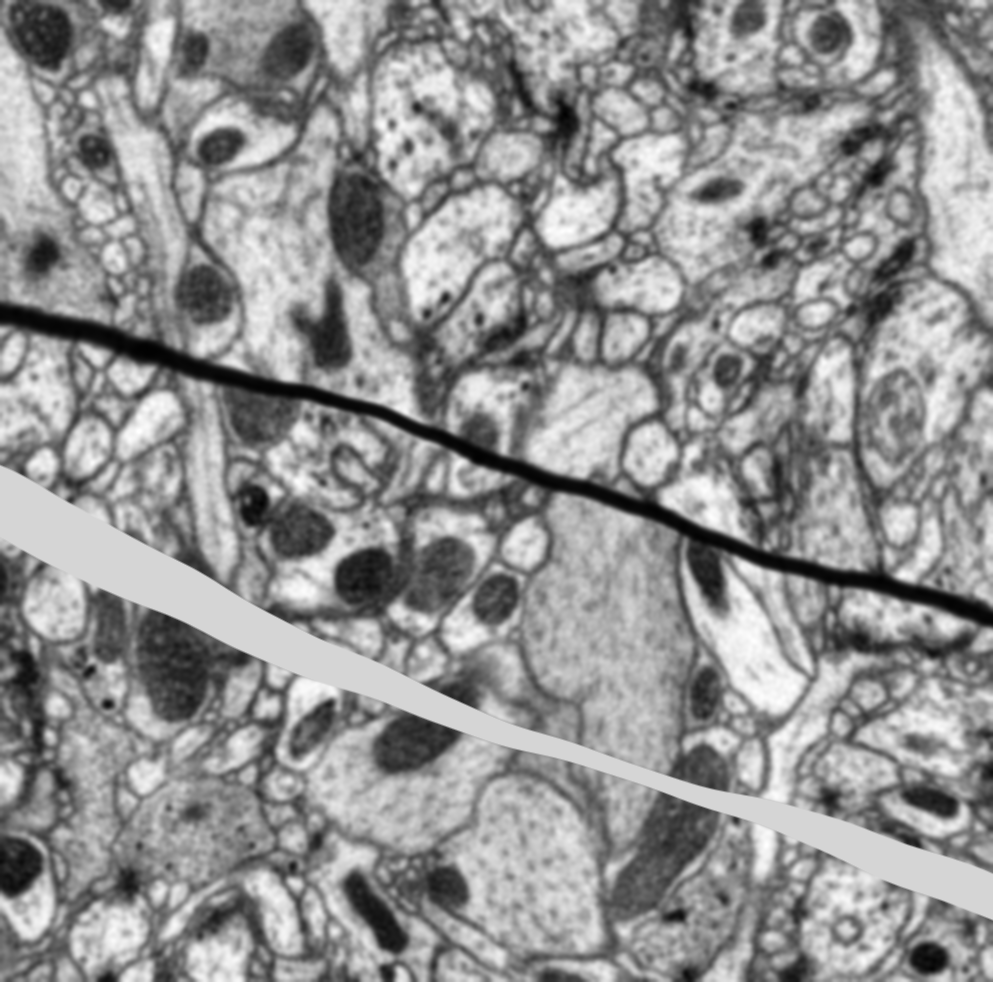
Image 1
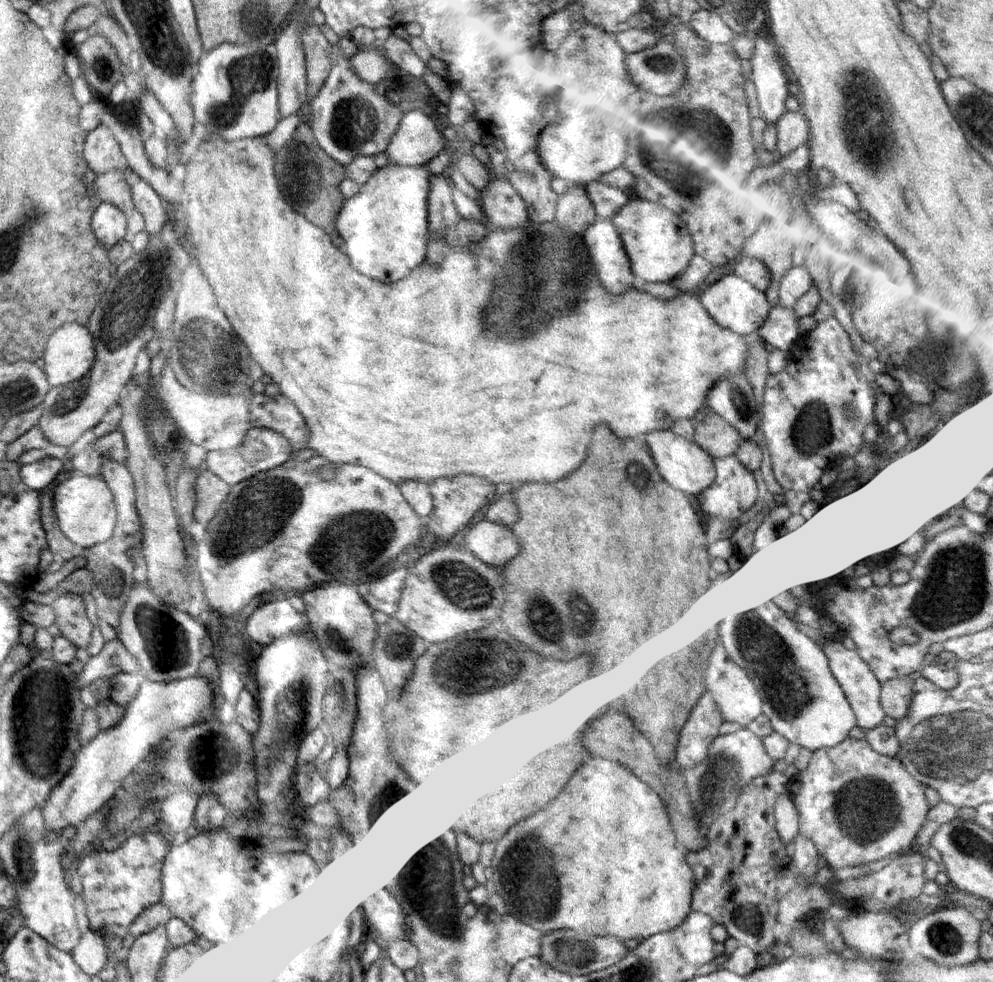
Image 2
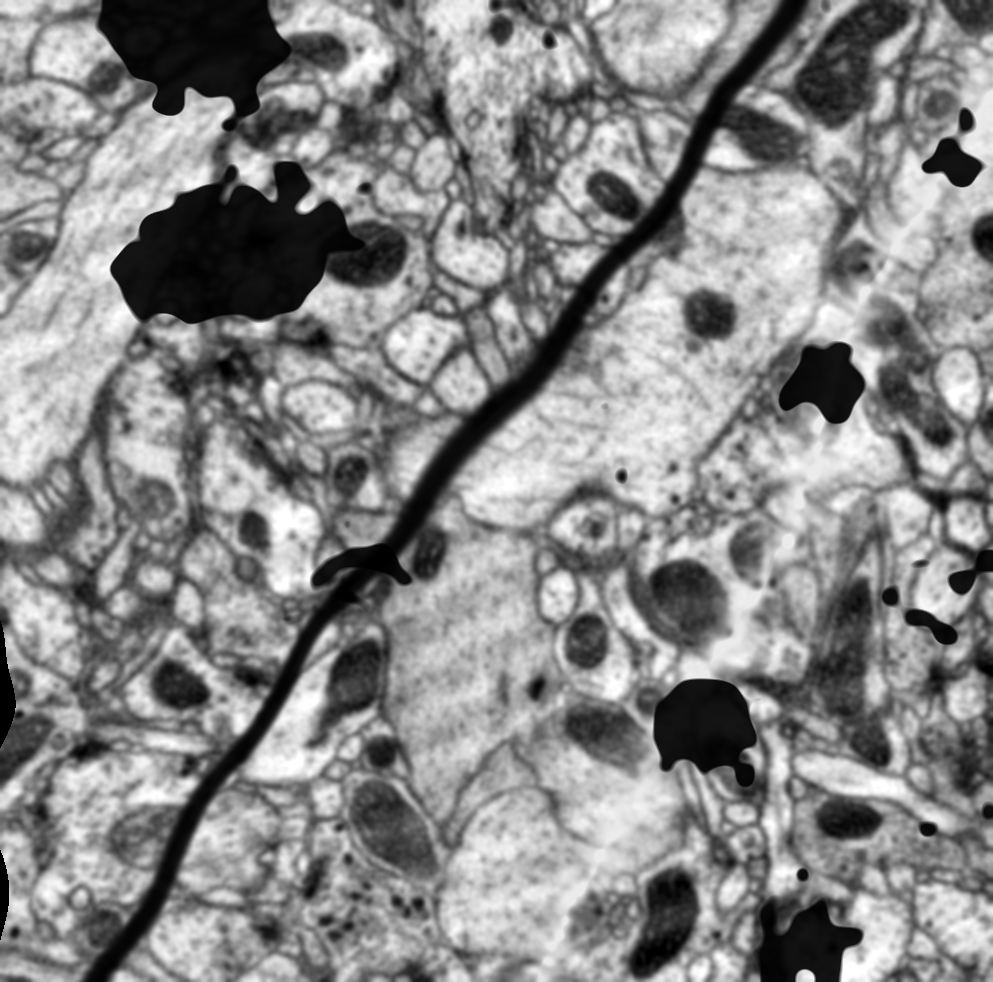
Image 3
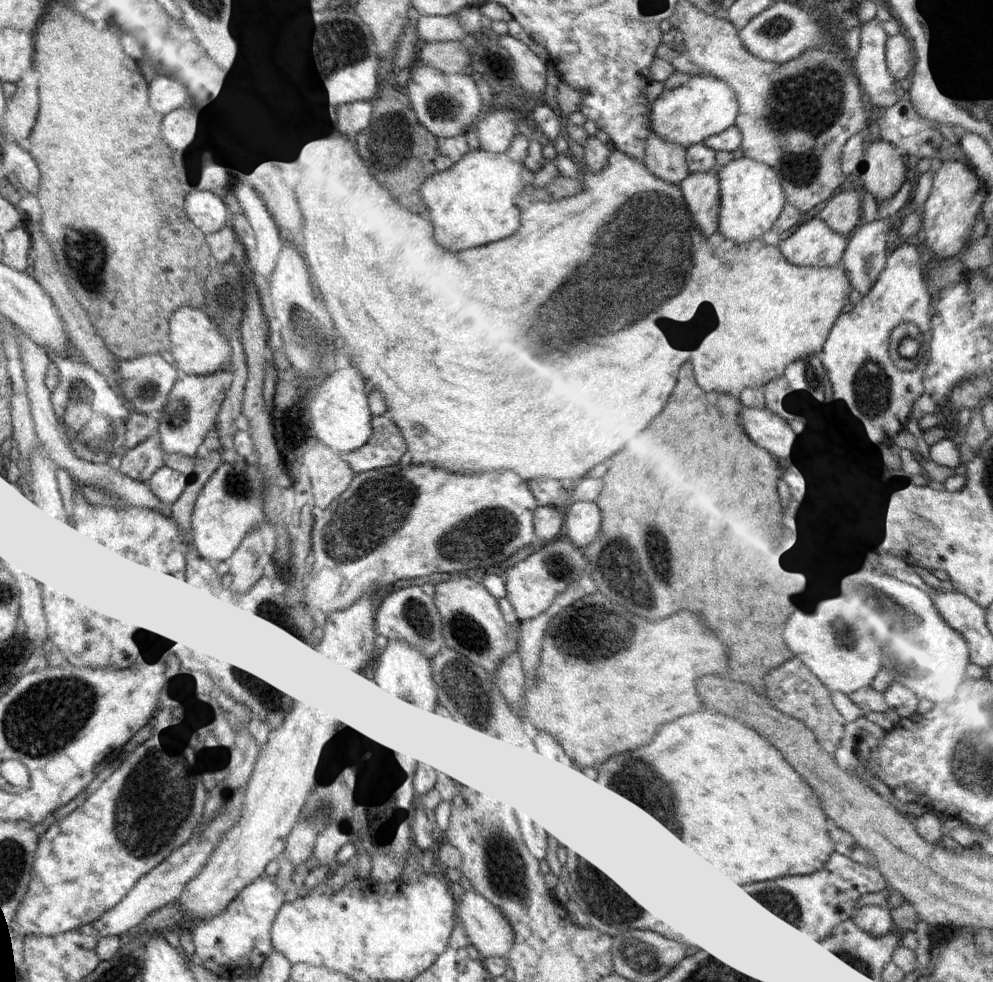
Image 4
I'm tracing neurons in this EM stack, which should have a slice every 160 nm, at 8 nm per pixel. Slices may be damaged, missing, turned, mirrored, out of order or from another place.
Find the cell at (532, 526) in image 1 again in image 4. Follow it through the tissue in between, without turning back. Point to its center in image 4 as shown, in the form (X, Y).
(583, 519)

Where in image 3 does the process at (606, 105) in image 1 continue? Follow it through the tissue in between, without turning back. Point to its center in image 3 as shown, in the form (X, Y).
(434, 165)

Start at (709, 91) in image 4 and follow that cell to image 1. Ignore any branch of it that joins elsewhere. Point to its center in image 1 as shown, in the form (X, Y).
(575, 216)

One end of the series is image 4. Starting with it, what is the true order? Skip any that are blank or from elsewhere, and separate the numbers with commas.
4, 2, 3, 1

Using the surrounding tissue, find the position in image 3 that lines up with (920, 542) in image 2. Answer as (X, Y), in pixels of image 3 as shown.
(200, 621)

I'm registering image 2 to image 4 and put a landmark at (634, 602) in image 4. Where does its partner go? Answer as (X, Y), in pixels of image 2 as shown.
(542, 628)

